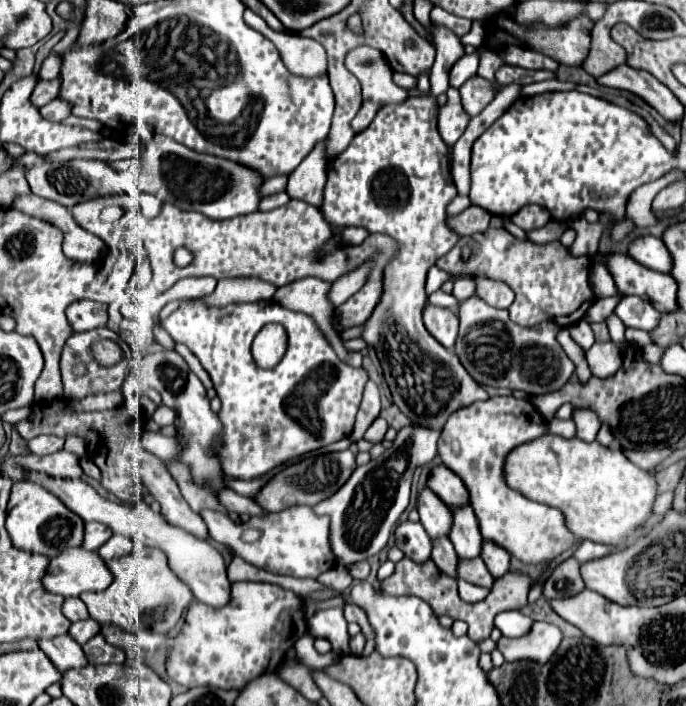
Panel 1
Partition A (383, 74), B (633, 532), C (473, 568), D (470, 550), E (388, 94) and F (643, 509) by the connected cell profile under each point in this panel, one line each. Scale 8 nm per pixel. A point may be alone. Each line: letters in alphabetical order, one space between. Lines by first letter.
A E
B F
C
D

